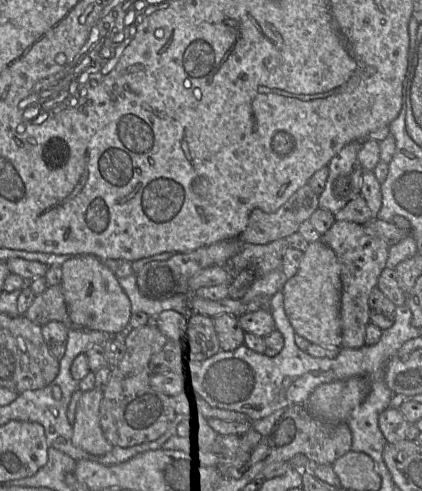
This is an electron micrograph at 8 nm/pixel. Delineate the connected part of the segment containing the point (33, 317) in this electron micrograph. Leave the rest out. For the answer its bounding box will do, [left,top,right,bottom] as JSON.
[24,285,68,326]

